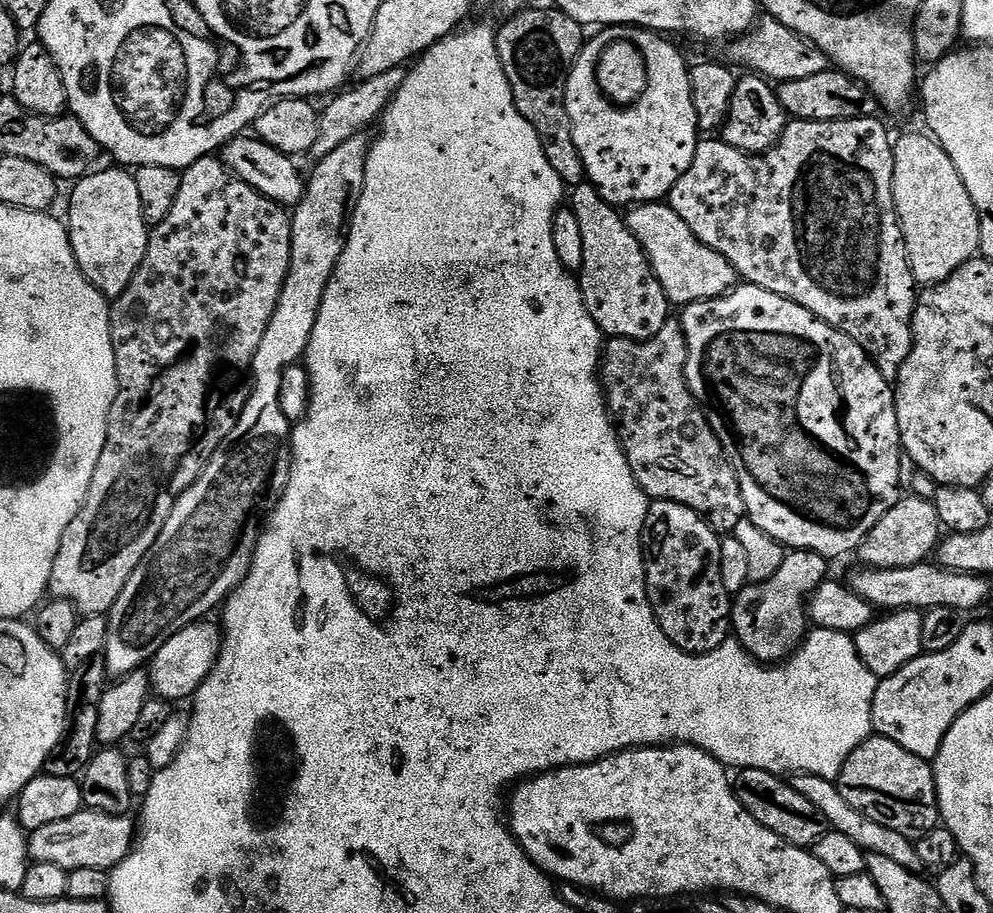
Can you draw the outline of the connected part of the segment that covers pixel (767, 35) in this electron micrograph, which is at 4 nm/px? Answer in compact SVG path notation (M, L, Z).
M765 15L751 30L735 37L728 46L727 59L733 65L741 64L744 70L751 70L772 82L814 78L814 74L822 74L830 68L828 55L821 48L770 15Z

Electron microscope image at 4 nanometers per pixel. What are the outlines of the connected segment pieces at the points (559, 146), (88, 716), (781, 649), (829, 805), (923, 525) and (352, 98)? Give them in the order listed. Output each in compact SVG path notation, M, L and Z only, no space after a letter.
M528 6L505 20L508 21L496 28L496 45L498 58L506 70L506 78L514 94L514 102L522 118L534 126L534 134L538 134L538 142L542 142L546 162L554 166L554 174L558 174L565 185L583 184L586 173L578 146L574 146L570 114L566 114L566 86L572 63L579 58L586 43L585 25L555 6Z
M103 655L90 658L82 662L70 676L68 681L68 707L70 709L70 723L64 737L54 746L46 765L47 775L54 778L76 778L85 770L93 756L98 751L98 705L102 702L102 694L110 683L108 664Z
M792 550L785 555L782 566L778 566L774 578L761 584L749 582L740 592L735 593L732 605L732 632L753 660L765 666L775 666L787 660L803 644L805 636L810 631L808 602L812 591L824 580L829 579L828 564L829 561L816 552Z
M798 772L791 777L790 782L794 786L794 790L798 790L798 794L802 794L802 798L807 798L820 811L822 818L826 818L831 831L846 834L846 838L854 838L854 842L858 842L858 846L864 849L865 853L882 854L885 858L890 858L893 862L906 866L906 870L924 872L922 858L918 858L918 850L914 841L906 838L902 832L890 830L890 826L882 826L882 822L874 822L874 818L866 818L866 814L854 810L854 806L850 806L850 802L846 802L846 798L842 798L840 787L836 785L836 781L818 778L818 774Z
M913 494L905 495L882 518L878 526L866 534L858 549L859 563L866 568L901 568L923 564L935 553L942 539L942 525L935 503Z
M404 68L386 70L386 74L378 74L369 80L361 79L359 81L360 84L354 85L355 83L353 83L347 90L333 95L331 99L327 101L329 104L326 105L325 108L322 108L320 112L318 140L314 142L314 146L312 147L310 153L311 159L318 161L322 158L326 158L326 154L332 153L333 150L338 150L338 146L342 146L342 142L367 133L369 131L367 128L370 127L375 120L377 123L377 121L383 117L384 111L388 109L389 104L392 103L392 100L398 94L405 75L406 72Z

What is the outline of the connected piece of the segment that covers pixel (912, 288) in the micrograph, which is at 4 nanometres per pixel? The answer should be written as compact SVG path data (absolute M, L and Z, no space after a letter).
M859 116L853 120L792 120L784 127L780 141L770 151L759 154L738 150L720 138L701 139L696 145L690 170L686 170L686 174L682 174L682 178L674 182L667 194L666 203L674 210L674 214L678 214L678 218L682 218L682 222L686 222L686 226L690 226L690 230L694 230L702 243L722 254L722 258L726 258L730 266L734 266L737 277L810 310L810 314L814 314L822 322L854 338L854 342L858 342L858 346L862 346L862 350L878 366L880 373L892 382L902 370L912 349L912 315L916 309L918 285L908 261L906 242L894 202L894 140L891 135L888 137L887 130L878 121L879 119L871 116Z

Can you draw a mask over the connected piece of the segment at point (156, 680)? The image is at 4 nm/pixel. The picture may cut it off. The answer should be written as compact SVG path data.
M197 622L178 630L170 642L158 650L158 654L150 661L150 679L152 692L159 699L179 702L187 698L195 697L196 691L206 682L206 678L212 673L212 668L220 657L222 647L222 628L219 623Z

